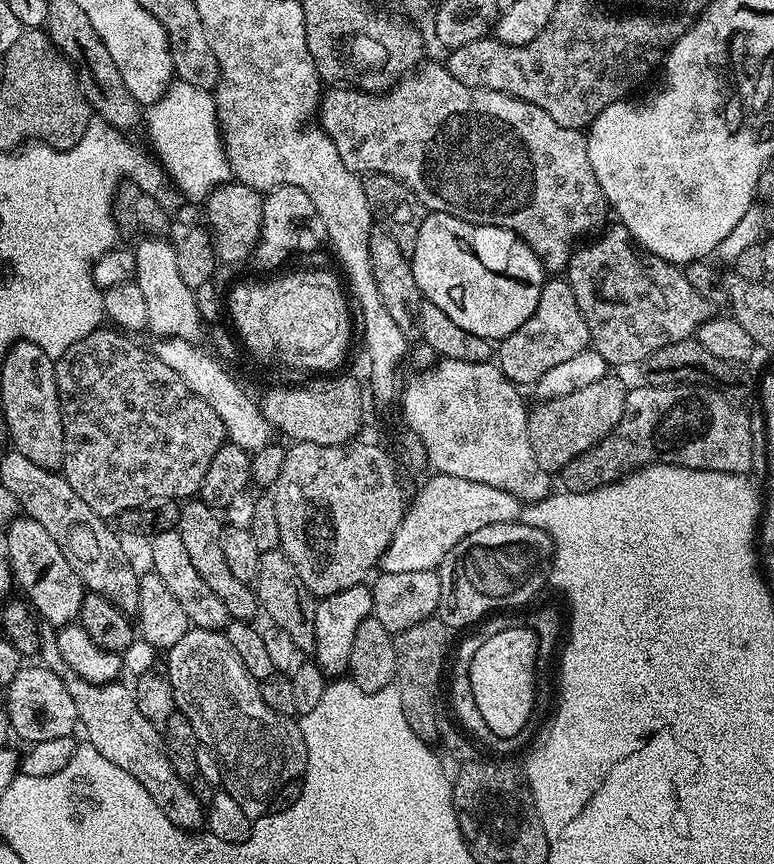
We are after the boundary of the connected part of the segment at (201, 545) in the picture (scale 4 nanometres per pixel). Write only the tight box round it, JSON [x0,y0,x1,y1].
[178,498,261,621]

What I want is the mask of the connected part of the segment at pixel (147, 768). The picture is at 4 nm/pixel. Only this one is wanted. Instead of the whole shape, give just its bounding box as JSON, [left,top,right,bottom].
[41,623,206,830]

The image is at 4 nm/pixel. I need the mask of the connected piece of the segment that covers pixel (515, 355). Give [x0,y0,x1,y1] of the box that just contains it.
[498,278,589,386]

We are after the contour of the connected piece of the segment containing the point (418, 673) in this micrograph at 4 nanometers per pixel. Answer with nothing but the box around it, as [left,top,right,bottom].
[395,618,450,742]

